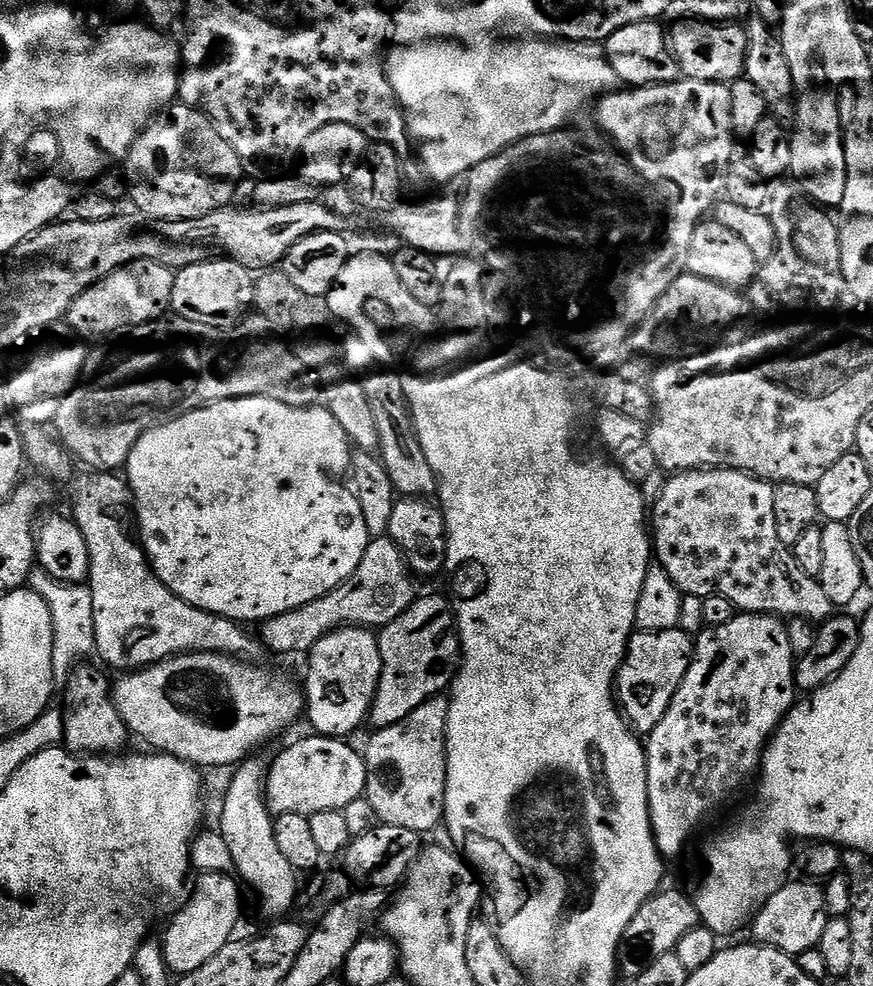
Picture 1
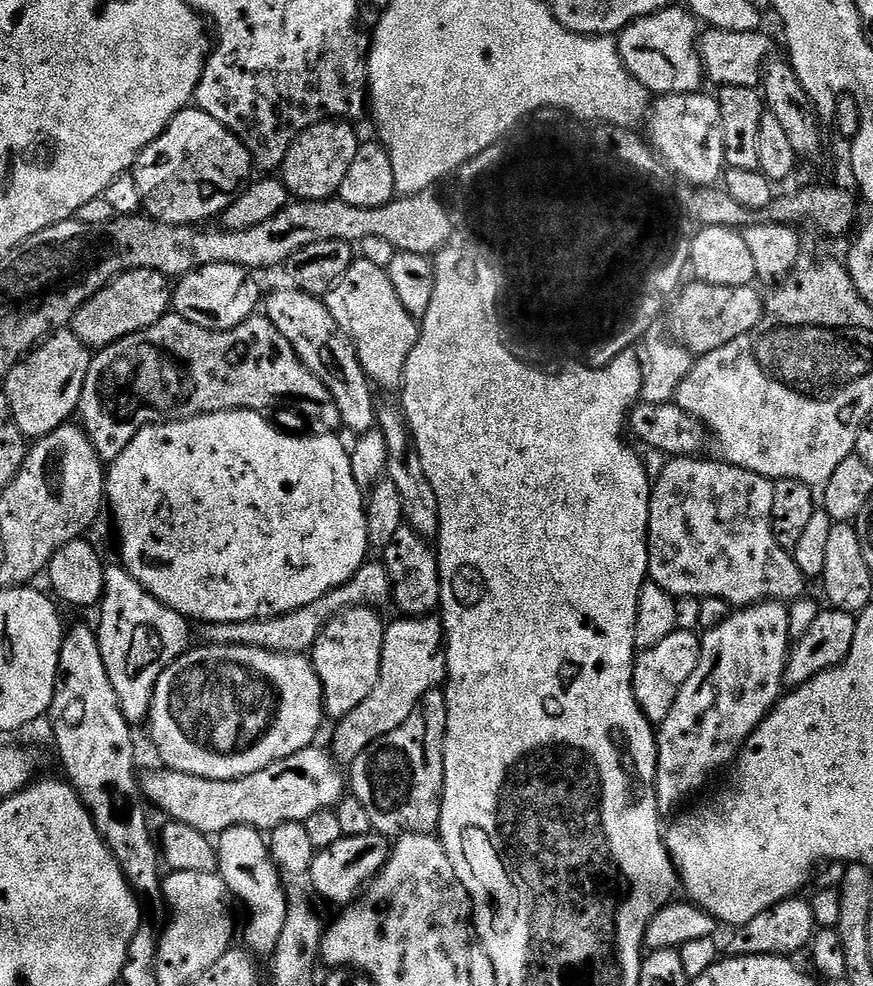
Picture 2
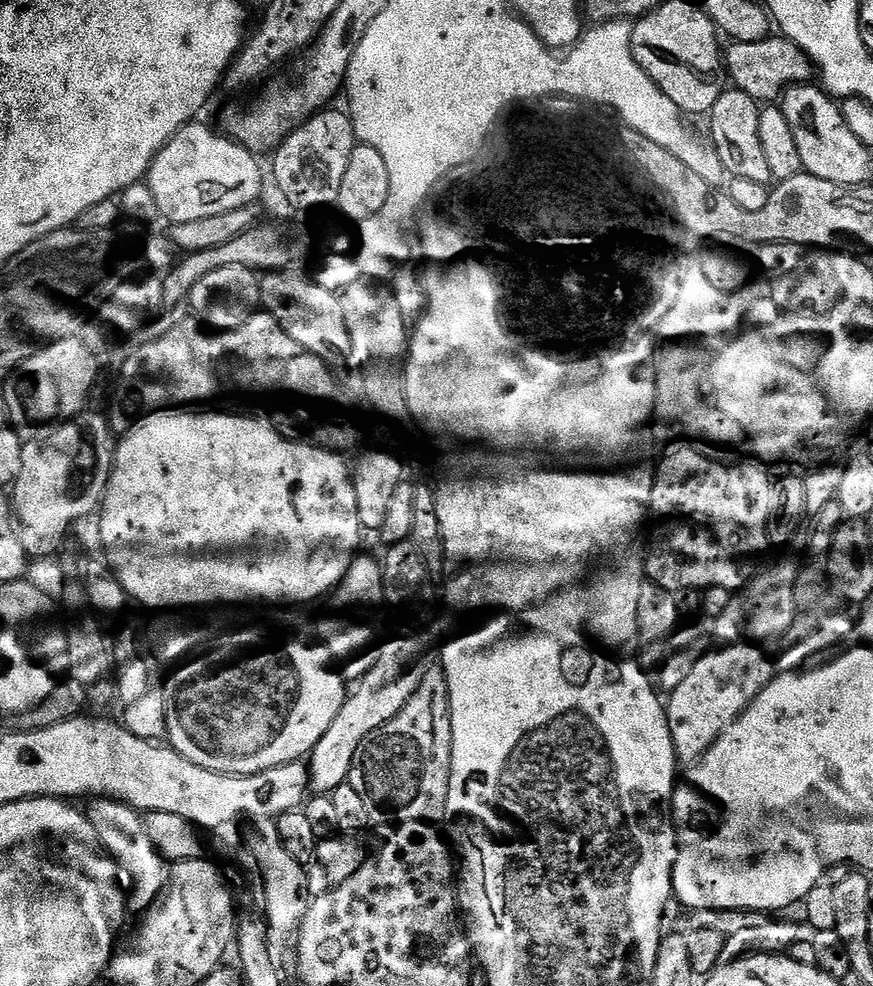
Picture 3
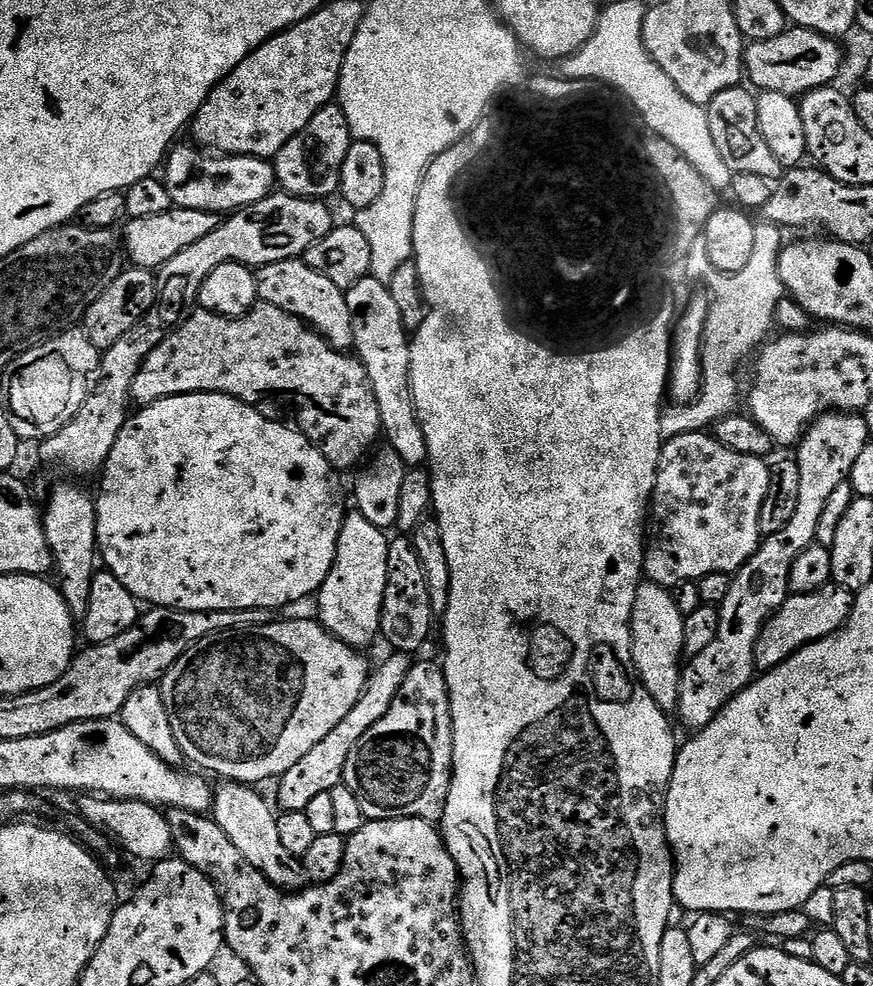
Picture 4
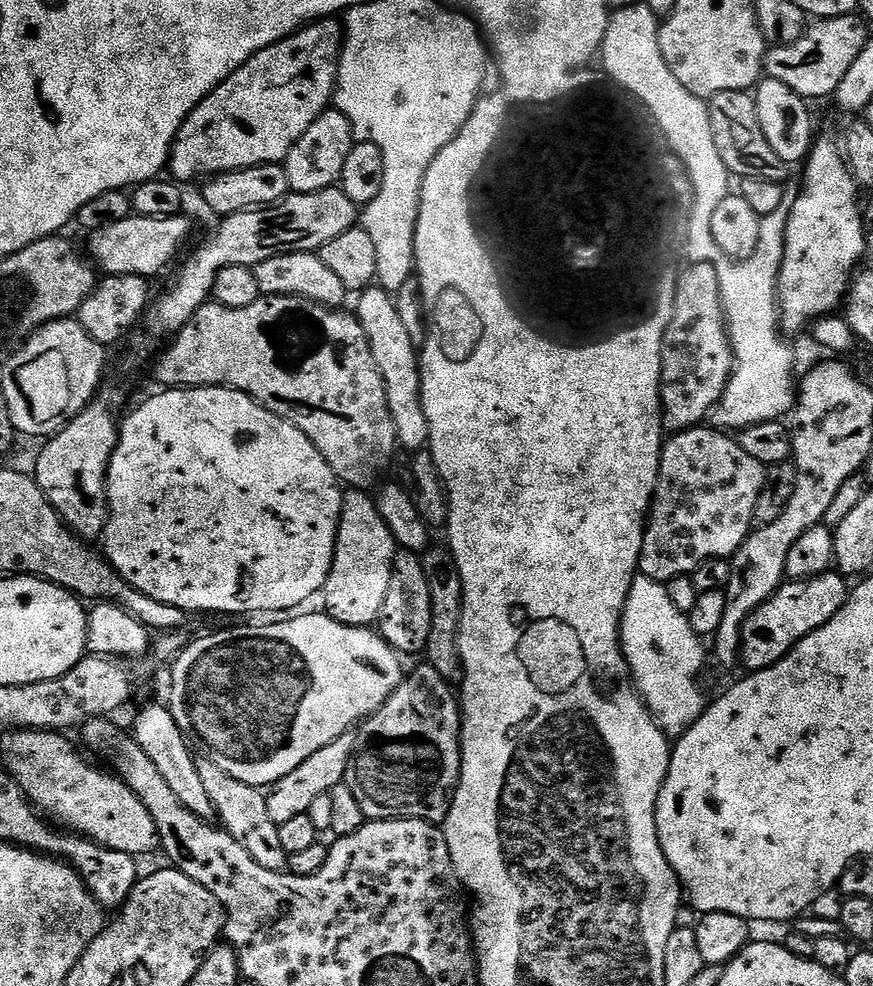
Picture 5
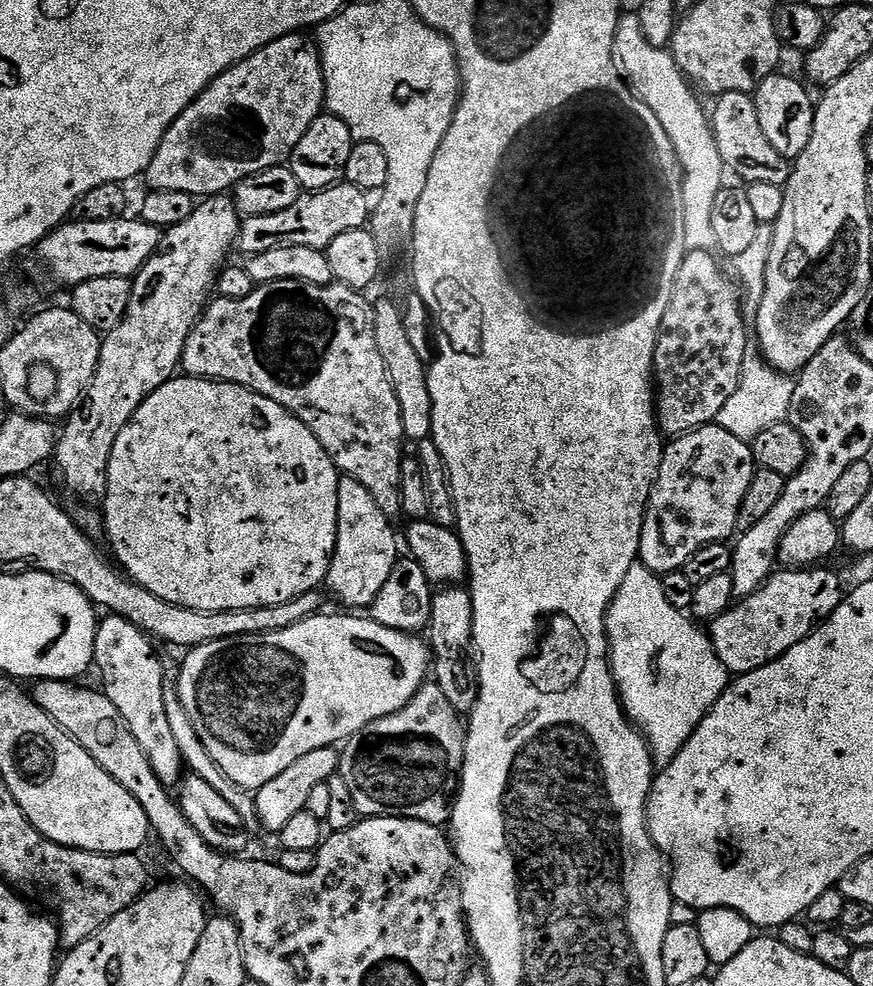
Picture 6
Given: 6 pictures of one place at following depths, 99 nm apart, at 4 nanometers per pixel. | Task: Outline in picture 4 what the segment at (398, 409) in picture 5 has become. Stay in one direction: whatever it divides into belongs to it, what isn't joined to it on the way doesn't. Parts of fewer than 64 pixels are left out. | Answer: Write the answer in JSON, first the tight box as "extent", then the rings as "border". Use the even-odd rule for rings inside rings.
{"extent":[347,274,428,469],"border":[[[370,274],[364,276],[355,286],[347,289],[350,318],[354,326],[355,355],[364,363],[370,382],[374,386],[374,398],[378,398],[378,414],[380,415],[380,430],[387,447],[398,454],[404,465],[409,469],[419,468],[428,463],[428,447],[420,419],[416,417],[416,403],[412,397],[412,345],[410,343],[409,329],[402,322],[402,313],[390,295],[388,285],[378,282]]]}

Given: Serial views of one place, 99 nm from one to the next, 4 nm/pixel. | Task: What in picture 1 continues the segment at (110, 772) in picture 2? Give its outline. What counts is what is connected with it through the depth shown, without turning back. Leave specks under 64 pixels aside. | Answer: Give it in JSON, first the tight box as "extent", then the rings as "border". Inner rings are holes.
{"extent":[64,666,130,758],"border":[[[82,666],[66,682],[64,694],[64,744],[73,754],[87,754],[92,758],[108,758],[111,752],[125,751],[124,743],[130,740],[130,733],[124,719],[118,714],[116,704],[112,701],[110,680],[96,668]]]}

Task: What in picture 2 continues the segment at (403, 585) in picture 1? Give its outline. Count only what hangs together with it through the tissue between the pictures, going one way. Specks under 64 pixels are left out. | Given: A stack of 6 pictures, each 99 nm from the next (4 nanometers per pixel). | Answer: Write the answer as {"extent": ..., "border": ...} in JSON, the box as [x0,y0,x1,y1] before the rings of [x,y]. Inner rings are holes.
{"extent":[199,561,391,654],"border":[[[367,561],[342,587],[334,589],[317,602],[300,607],[285,615],[274,616],[266,620],[241,620],[238,623],[203,623],[199,628],[201,640],[205,645],[248,645],[273,652],[294,652],[297,654],[309,651],[320,637],[322,629],[337,615],[350,607],[369,606],[380,608],[391,599],[388,572],[381,561]]]}

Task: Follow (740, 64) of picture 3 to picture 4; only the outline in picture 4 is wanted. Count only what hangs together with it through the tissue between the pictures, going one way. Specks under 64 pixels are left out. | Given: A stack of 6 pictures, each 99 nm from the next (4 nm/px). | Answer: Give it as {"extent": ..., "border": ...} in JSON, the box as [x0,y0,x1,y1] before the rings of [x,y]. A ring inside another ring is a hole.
{"extent":[744,26,844,98],"border":[[[795,26],[778,34],[778,38],[770,38],[766,42],[753,40],[744,50],[747,83],[760,92],[781,92],[793,98],[804,96],[816,88],[835,85],[836,75],[844,64],[844,52],[840,44],[839,39]]]}

